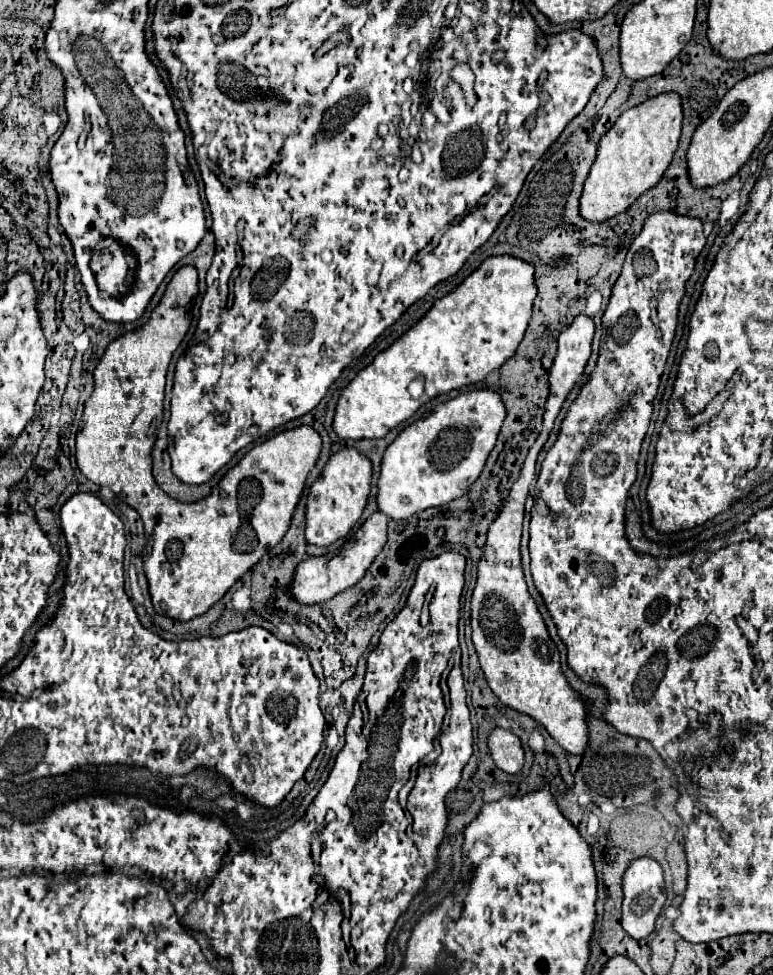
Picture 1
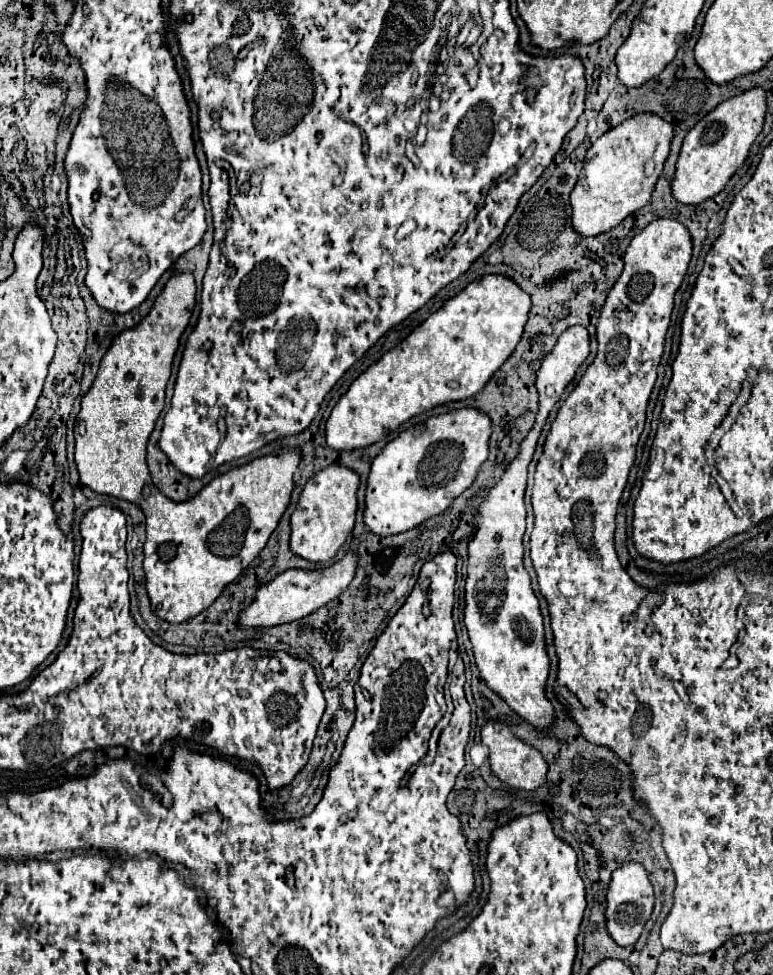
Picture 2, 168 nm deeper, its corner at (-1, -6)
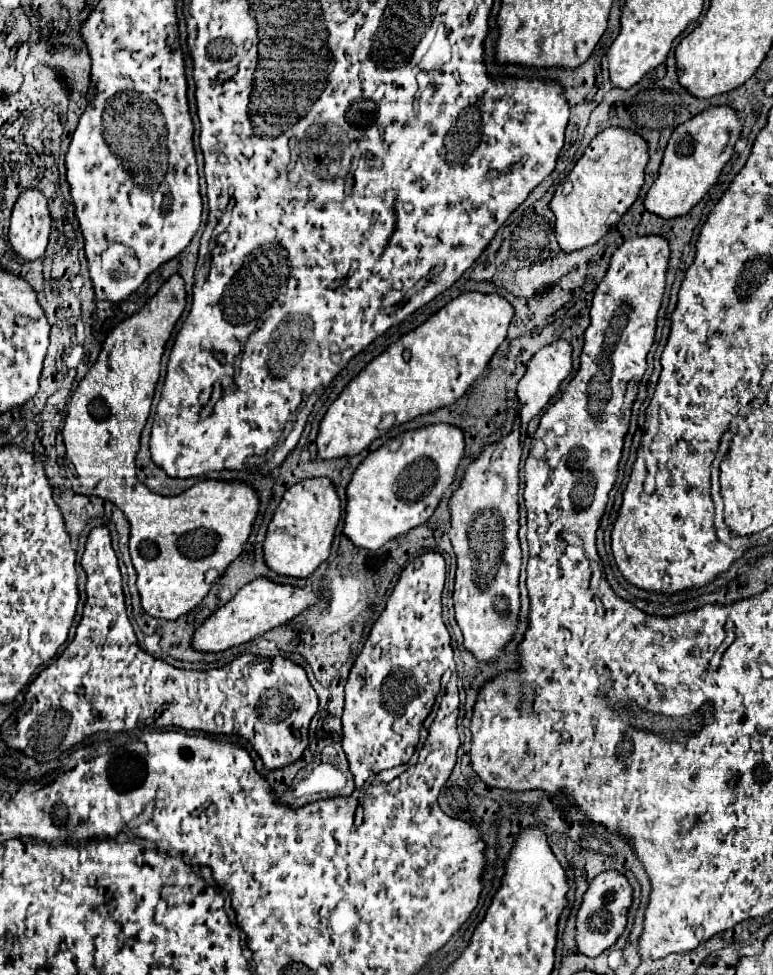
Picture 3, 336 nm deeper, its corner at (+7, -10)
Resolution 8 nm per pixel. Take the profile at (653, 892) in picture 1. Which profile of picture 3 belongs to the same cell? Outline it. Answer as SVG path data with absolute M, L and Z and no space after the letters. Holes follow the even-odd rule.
M606 870L598 874L590 882L590 888L584 894L584 902L576 916L578 950L594 958L594 956L600 956L604 950L612 948L626 928L630 906L632 906L632 886L628 884L628 878L616 870Z

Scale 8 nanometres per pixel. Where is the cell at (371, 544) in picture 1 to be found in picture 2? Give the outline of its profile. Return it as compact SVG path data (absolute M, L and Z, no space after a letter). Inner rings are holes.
M346 552L334 566L324 568L324 570L314 570L314 572L286 570L286 572L280 572L270 582L262 584L258 588L250 606L244 608L242 614L238 616L238 626L242 626L242 628L270 628L270 626L288 624L288 622L294 622L294 620L300 620L300 618L312 614L320 606L338 598L348 588L350 580L354 578L354 572L356 572L356 560L358 558L354 552Z

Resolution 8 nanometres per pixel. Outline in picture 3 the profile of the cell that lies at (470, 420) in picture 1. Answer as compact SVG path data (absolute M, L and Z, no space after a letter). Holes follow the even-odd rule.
M428 424L416 430L408 430L404 434L402 446L394 452L388 444L382 444L378 450L370 452L366 460L356 468L350 484L348 484L348 504L346 504L346 520L344 520L344 534L360 548L378 550L388 540L410 532L412 528L424 524L436 510L442 500L446 488L454 482L456 470L460 460L464 458L464 436L458 426L450 424Z

